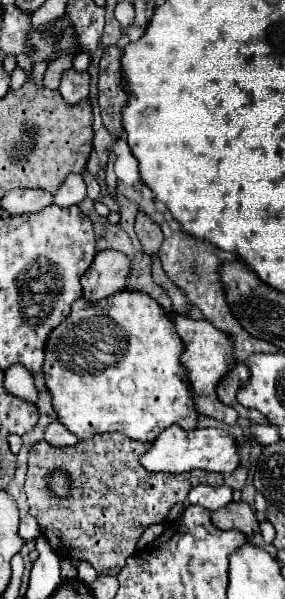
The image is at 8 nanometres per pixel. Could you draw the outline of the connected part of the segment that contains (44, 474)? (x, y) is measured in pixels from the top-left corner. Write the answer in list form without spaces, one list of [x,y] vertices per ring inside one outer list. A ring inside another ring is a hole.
[[[101,433],[65,449],[53,449],[45,441],[29,449],[29,471],[25,479],[29,513],[39,521],[43,537],[59,557],[85,559],[99,573],[119,571],[127,557],[135,553],[141,533],[153,523],[163,523],[169,509],[185,501],[195,485],[223,485],[221,475],[207,471],[171,475],[141,469],[139,457],[149,447],[151,443],[133,441],[121,433]],[[53,471],[65,471],[69,475],[71,491],[63,499],[49,493],[49,473]]]

